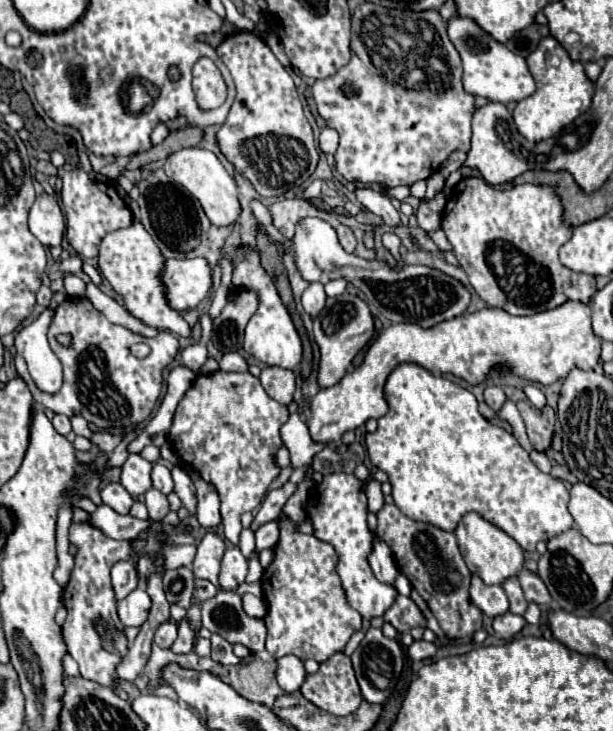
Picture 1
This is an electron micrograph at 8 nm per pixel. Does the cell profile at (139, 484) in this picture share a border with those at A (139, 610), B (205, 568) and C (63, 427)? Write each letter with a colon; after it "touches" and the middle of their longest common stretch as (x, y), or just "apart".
A: apart
B: apart
C: apart

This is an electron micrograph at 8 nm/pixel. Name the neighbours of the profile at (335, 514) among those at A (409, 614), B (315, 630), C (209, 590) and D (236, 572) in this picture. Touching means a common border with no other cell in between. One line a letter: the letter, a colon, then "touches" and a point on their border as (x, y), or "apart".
A: touches (391, 605)
B: touches (337, 573)
C: apart
D: apart

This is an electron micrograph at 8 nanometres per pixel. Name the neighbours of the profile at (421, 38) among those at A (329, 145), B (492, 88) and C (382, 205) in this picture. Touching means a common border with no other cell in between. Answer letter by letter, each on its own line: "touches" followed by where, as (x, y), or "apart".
A: touches (338, 138)
B: touches (460, 59)
C: touches (365, 184)

